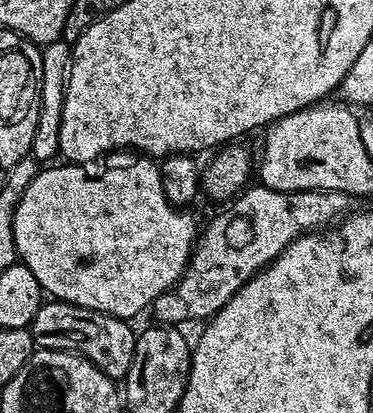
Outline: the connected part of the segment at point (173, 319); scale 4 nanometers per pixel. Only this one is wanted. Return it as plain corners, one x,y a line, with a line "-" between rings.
261,183
251,184
233,198
227,213
216,214
204,225
178,284
154,300
153,320
174,327
186,316
213,317
255,273
276,260
284,247
297,237
337,222
351,208
350,204
351,198
345,193
327,193
324,189
276,191

